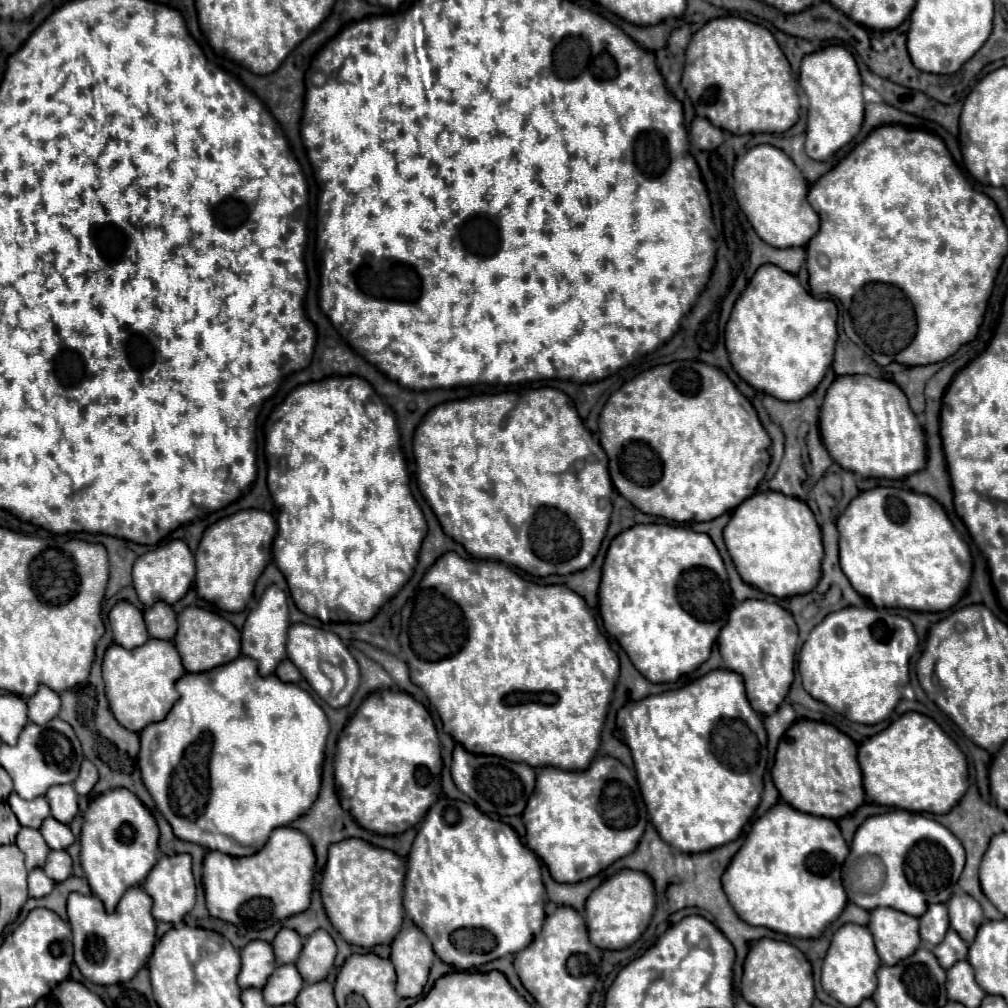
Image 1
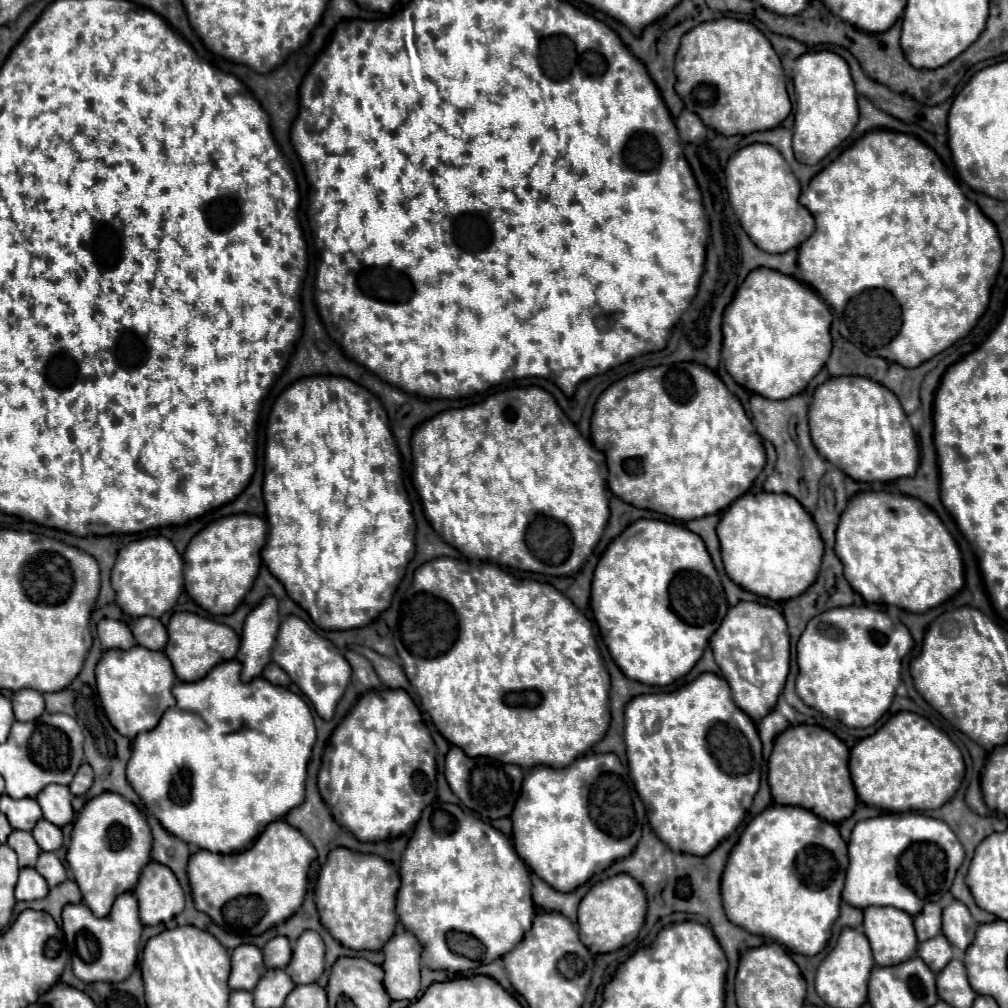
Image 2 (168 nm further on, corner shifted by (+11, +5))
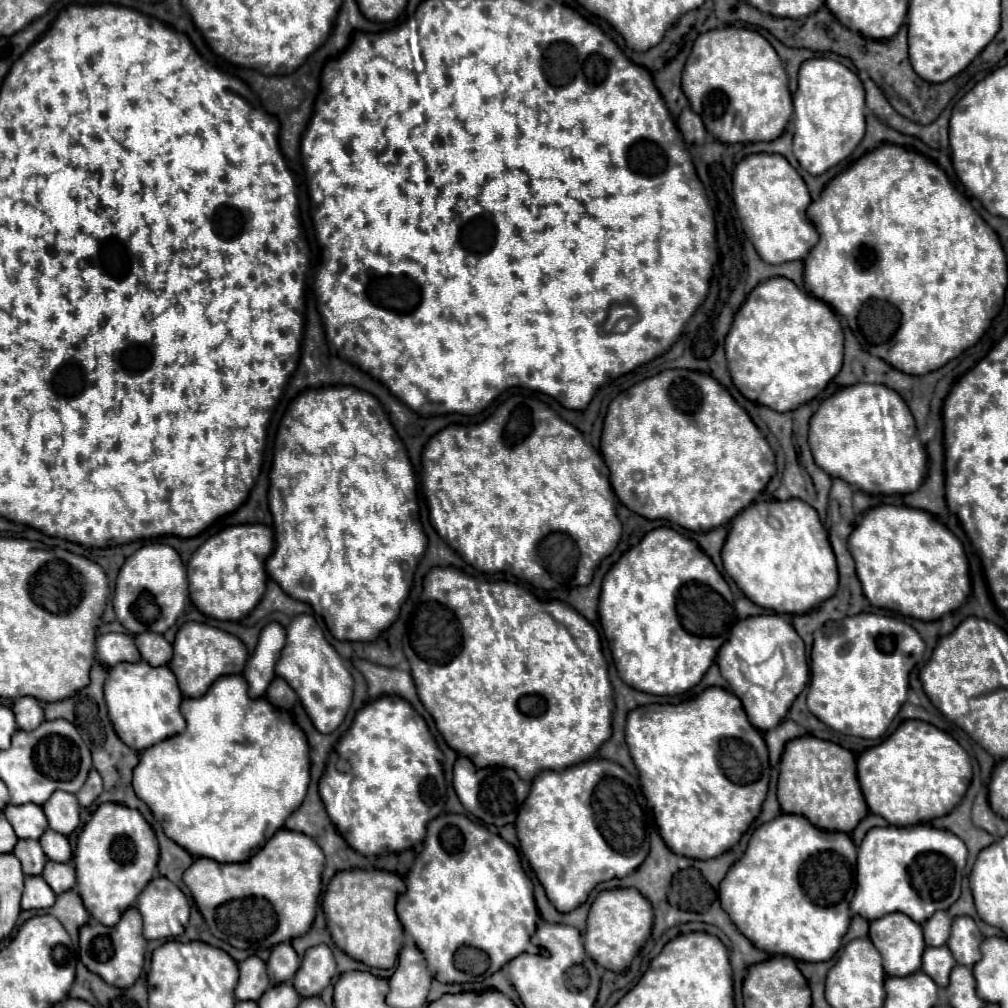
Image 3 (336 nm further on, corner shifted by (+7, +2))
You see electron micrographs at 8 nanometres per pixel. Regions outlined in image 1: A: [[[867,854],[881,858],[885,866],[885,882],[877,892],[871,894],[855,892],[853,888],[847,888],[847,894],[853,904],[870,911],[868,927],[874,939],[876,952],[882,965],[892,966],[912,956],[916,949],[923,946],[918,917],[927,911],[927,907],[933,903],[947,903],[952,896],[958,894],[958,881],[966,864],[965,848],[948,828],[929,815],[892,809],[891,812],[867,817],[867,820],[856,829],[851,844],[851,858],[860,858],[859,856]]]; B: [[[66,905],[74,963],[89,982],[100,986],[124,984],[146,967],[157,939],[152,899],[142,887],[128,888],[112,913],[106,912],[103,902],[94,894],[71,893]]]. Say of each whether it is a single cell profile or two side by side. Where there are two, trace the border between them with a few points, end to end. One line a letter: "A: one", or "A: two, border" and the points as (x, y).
A: two, border (869, 910), (879, 906), (887, 906), (917, 917)
B: one

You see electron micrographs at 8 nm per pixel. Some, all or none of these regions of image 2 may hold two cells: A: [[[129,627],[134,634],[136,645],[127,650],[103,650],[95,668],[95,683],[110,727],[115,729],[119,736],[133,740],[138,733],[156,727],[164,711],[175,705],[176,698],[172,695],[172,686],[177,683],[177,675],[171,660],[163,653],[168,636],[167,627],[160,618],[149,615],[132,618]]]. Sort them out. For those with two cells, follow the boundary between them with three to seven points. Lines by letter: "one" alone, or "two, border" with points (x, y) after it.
A: two, border (136, 644), (152, 650), (162, 651)

